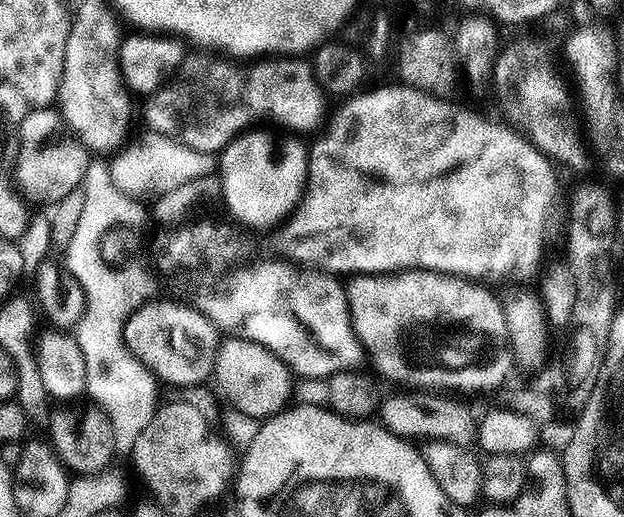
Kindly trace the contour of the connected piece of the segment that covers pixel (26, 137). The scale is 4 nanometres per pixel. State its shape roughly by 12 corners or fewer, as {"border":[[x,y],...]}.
{"border":[[56,107],[23,118],[17,170],[30,201],[84,185],[89,149]]}

